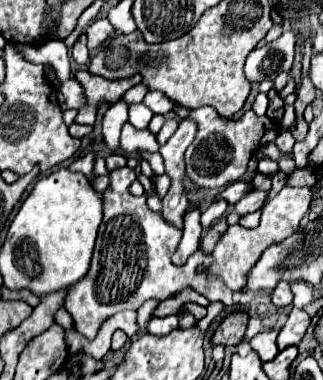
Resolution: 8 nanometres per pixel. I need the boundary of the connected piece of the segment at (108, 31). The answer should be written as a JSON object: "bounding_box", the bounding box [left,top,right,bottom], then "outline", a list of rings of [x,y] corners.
{"bounding_box":[86,19,114,51],"outline":[[[96,19],[88,29],[86,29],[86,35],[88,35],[88,49],[94,51],[98,49],[100,45],[104,45],[110,35],[114,33],[114,27],[110,25],[108,19]]]}

